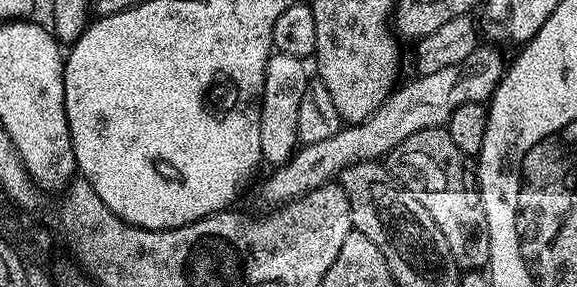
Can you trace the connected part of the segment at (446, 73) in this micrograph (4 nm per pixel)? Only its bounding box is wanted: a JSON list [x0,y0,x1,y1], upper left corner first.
[262,47,507,207]

